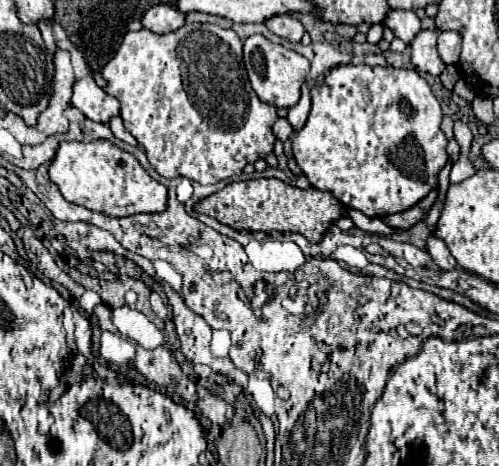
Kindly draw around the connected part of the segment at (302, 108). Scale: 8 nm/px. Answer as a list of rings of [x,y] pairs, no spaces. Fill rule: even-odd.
[[[302,90],[302,96],[300,96],[300,102],[294,104],[290,110],[288,110],[288,122],[292,124],[292,128],[298,132],[306,120],[308,120],[308,114],[310,114],[310,92],[308,90]]]

